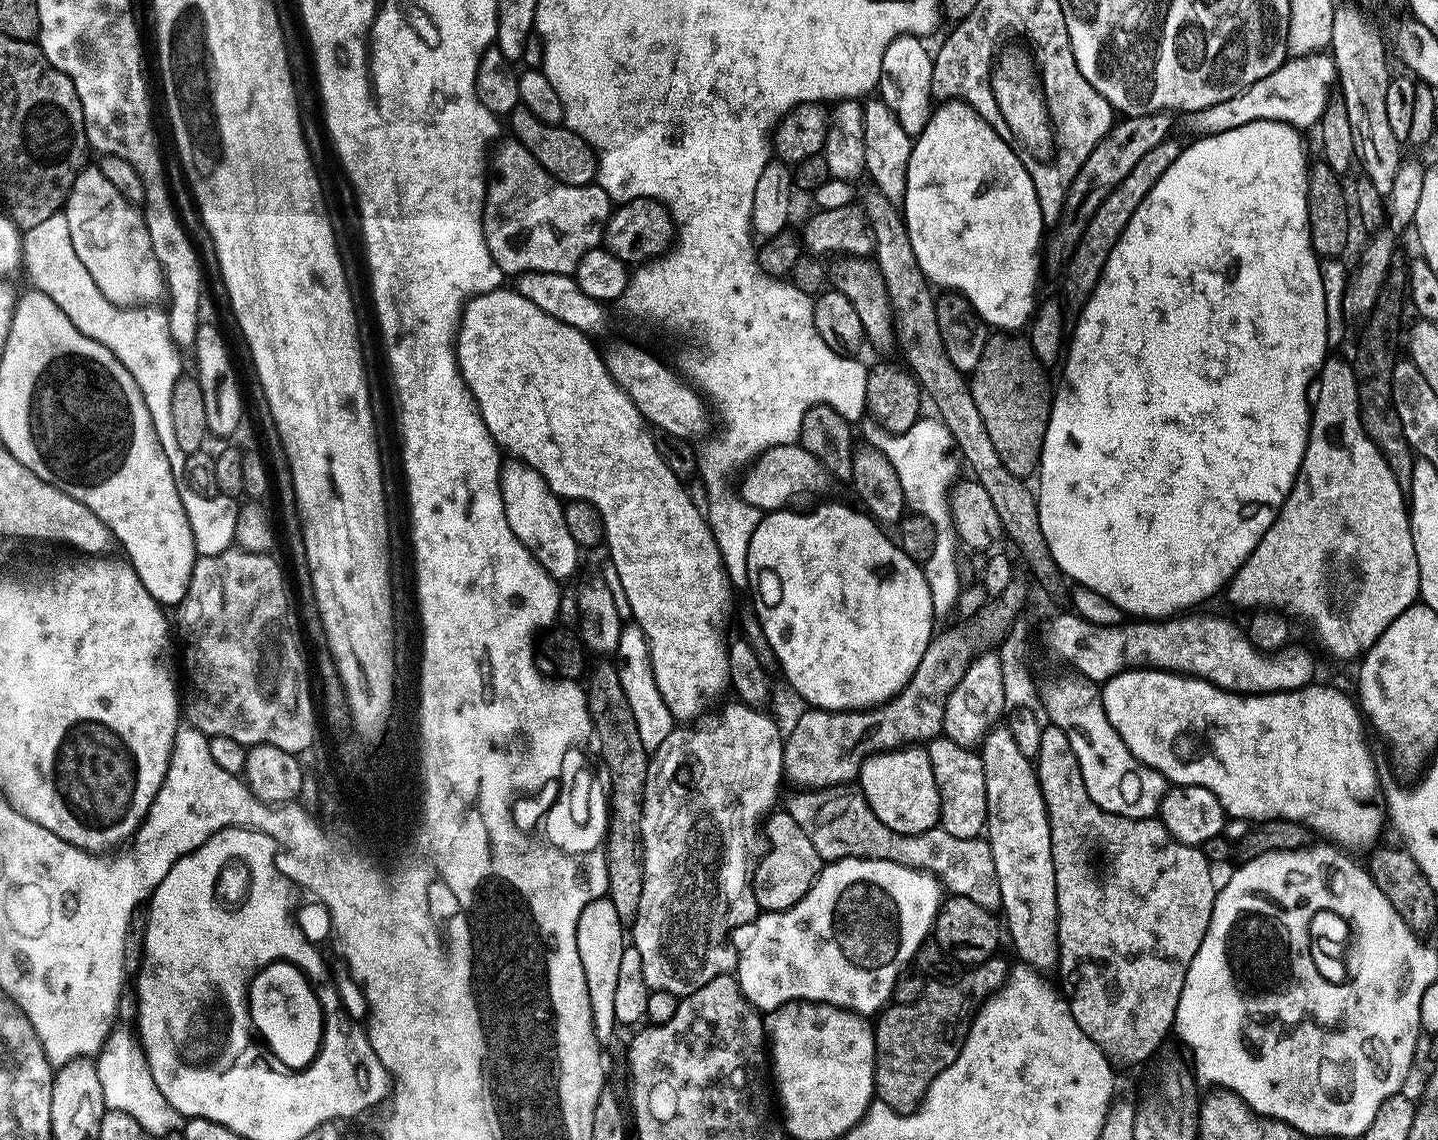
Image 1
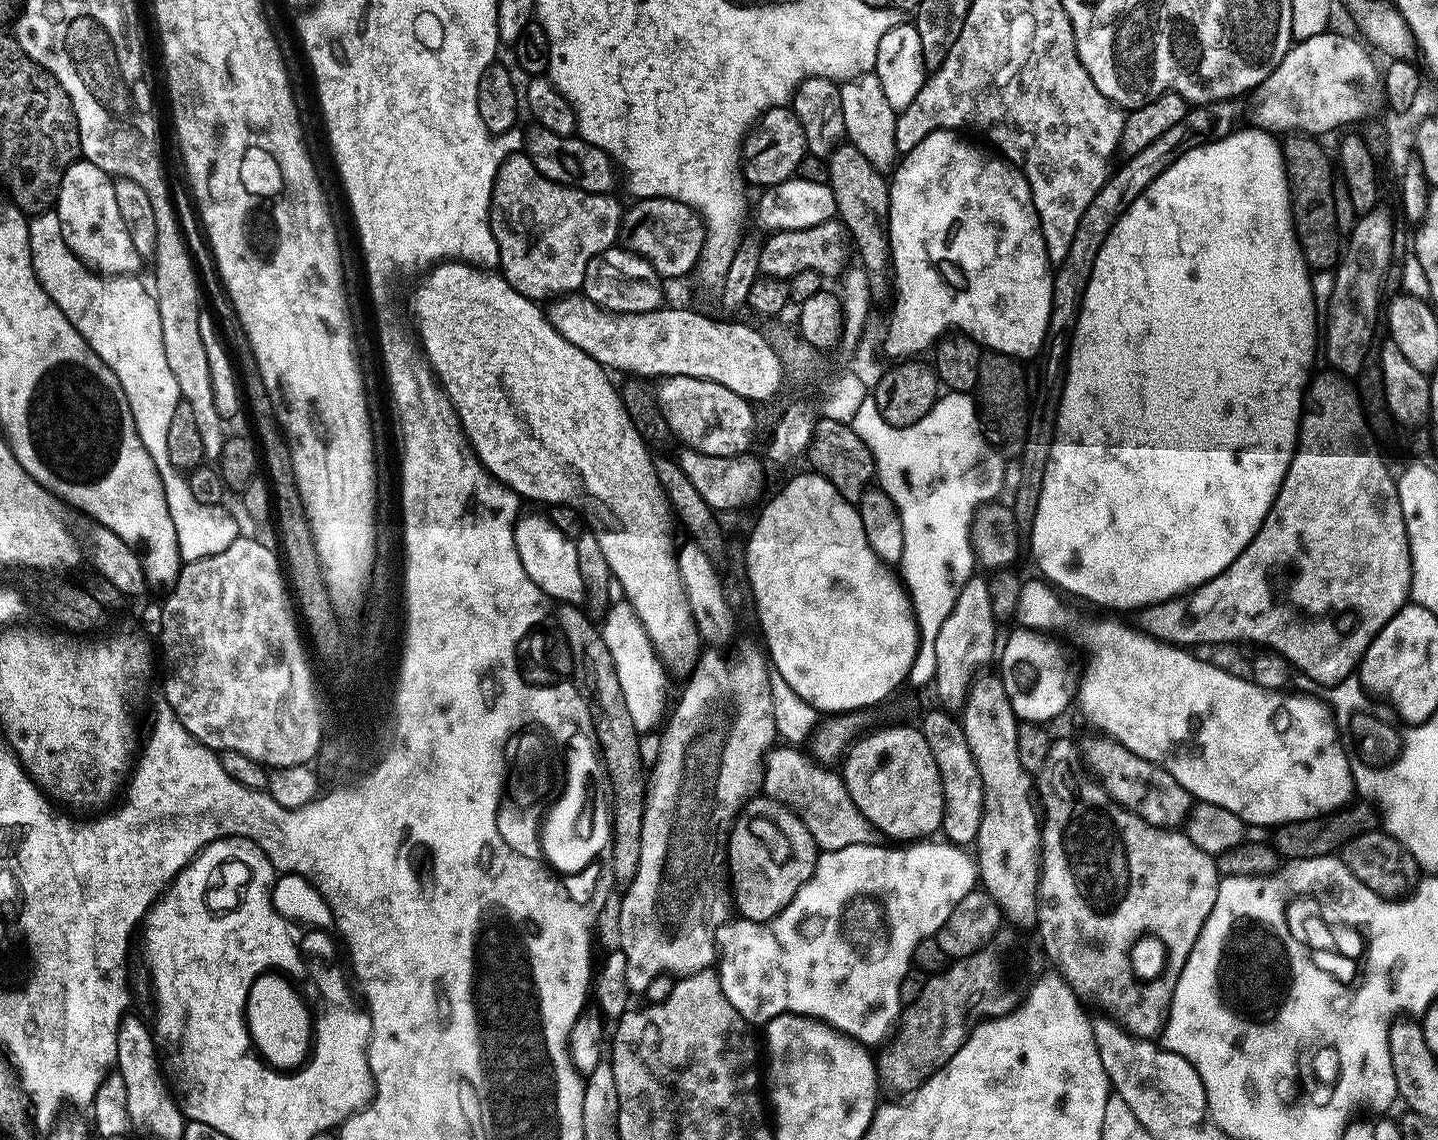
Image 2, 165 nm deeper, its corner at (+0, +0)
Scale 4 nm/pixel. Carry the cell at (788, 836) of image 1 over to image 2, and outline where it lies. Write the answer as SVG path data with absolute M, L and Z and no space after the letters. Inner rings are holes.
M767 794L744 801L726 841L726 864L732 879L732 900L745 920L773 920L802 890L816 869L818 849L803 819Z

